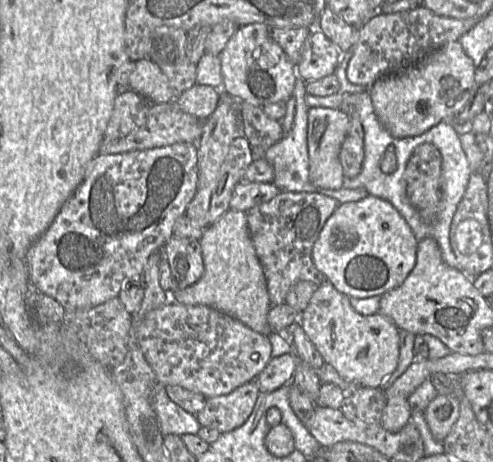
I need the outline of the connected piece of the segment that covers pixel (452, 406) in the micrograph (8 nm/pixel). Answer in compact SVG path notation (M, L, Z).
M437 394L425 409L425 420L438 441L443 442L457 422L460 398L457 395Z

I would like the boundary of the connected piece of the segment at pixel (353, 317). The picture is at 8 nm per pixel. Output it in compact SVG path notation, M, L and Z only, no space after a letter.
M327 280L317 287L297 322L324 362L354 386L381 387L397 366L400 330L396 325L378 312L368 316L359 314L352 307L351 299Z

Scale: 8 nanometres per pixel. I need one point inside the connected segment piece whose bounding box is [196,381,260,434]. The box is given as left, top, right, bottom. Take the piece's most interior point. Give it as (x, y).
(226, 412)

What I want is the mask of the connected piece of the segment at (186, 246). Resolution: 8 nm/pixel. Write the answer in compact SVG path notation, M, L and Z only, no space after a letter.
M171 236L161 249L171 271L171 287L166 292L174 294L196 283L204 273L200 243L196 239Z

